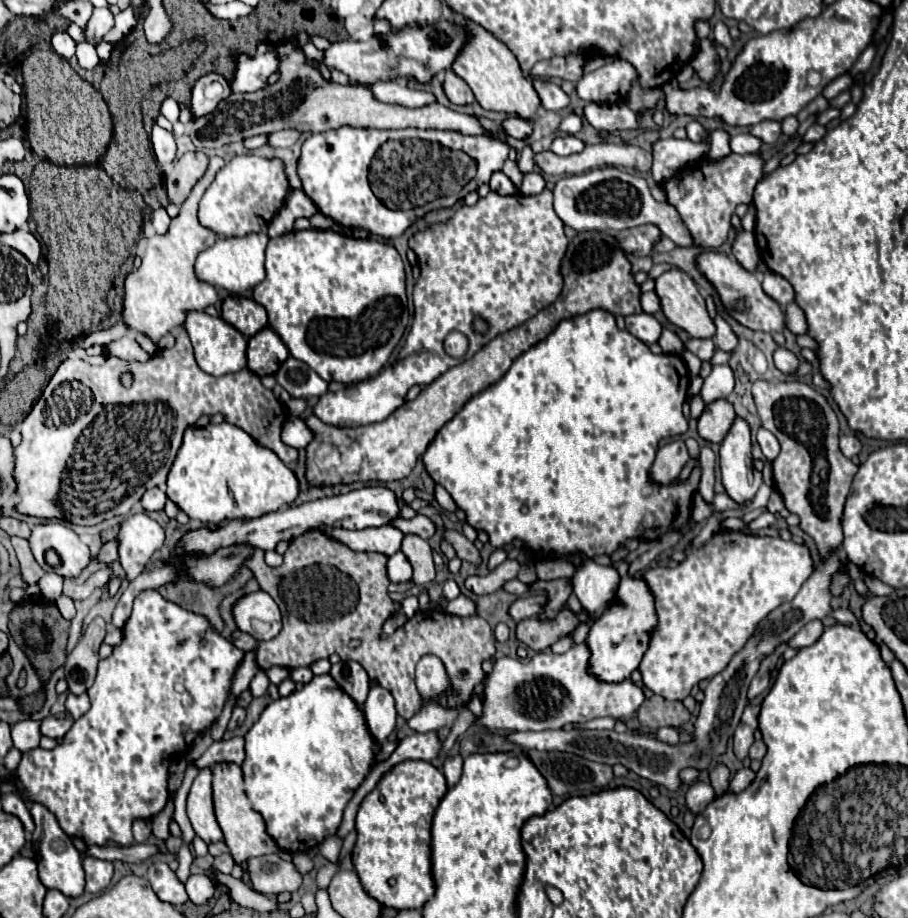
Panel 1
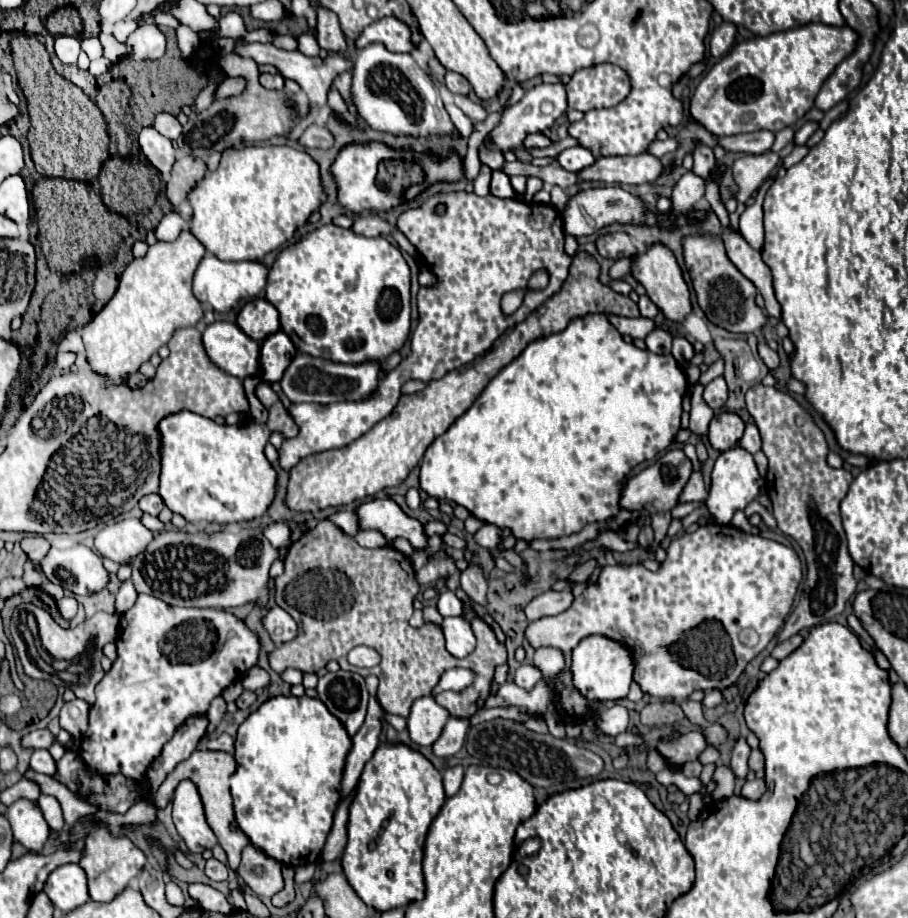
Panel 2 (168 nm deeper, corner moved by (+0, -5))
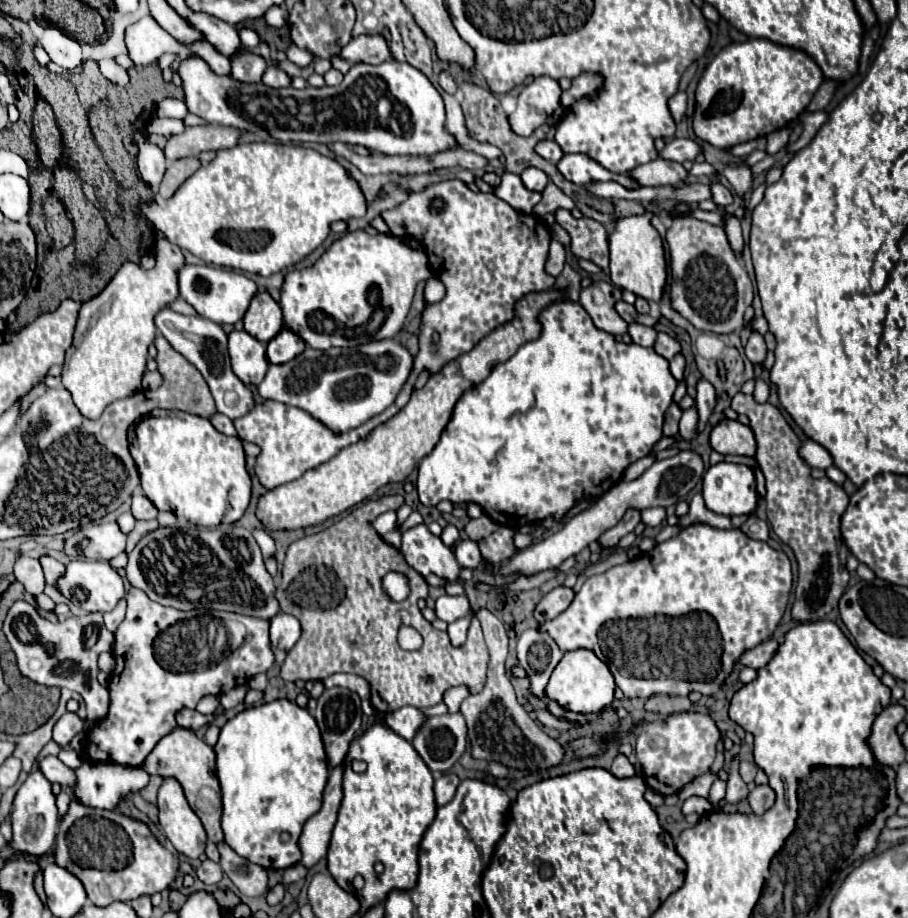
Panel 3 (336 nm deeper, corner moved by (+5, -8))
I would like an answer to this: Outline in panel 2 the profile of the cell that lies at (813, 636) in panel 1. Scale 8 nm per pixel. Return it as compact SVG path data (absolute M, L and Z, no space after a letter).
M796 634L794 638L788 638L786 642L782 642L782 644L778 644L774 650L772 650L772 656L774 658L778 658L778 660L784 660L786 656L790 656L796 648L800 648L800 644L804 642L804 638L800 636L800 634Z

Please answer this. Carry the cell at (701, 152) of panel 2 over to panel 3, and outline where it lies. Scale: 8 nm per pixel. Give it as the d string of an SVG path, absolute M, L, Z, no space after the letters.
M713 183L711 185L711 191L713 191L713 201L719 205L719 207L727 207L727 205L731 205L733 203L733 193L729 191L729 189L725 189L725 187L721 187L719 183Z

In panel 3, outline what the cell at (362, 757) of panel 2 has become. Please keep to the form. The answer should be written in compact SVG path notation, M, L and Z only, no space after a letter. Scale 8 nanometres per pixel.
M339 765L337 769L333 769L329 773L329 781L327 781L327 787L325 787L325 793L323 793L323 801L321 801L321 809L307 819L305 827L303 827L303 833L299 837L299 849L301 849L301 865L305 865L307 869L311 869L321 857L327 855L327 847L329 847L329 837L331 837L331 831L333 831L333 825L337 821L337 809L341 805L341 769L343 765Z

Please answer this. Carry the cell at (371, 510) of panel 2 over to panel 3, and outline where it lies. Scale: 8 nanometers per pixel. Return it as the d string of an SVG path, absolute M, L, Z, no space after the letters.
M425 525L411 527L403 533L401 553L405 561L423 577L435 573L445 581L445 591L449 595L463 595L463 579L461 567L449 547L443 545L439 537L435 537Z

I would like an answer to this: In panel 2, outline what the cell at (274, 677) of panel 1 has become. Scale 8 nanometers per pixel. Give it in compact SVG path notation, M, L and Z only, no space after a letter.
M254 666L242 676L242 684L246 690L266 688L266 686L270 686L270 674L266 670L262 670L260 666Z

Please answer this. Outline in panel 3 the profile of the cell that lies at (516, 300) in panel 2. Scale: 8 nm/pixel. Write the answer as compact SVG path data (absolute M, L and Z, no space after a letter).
M551 241L551 253L549 253L549 259L547 259L547 265L545 265L545 271L553 277L557 277L561 273L565 265L565 249L559 241Z

